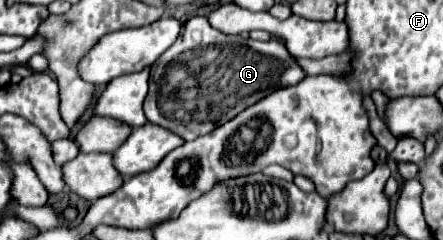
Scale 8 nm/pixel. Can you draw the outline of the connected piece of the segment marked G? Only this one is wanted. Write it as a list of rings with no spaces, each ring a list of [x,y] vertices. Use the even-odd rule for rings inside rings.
[[[194,16],[194,18],[190,18],[186,24],[182,26],[178,40],[152,64],[152,68],[150,68],[150,90],[148,90],[148,96],[146,96],[146,100],[144,100],[144,114],[146,114],[148,122],[158,124],[158,126],[162,126],[162,128],[168,128],[168,130],[180,134],[184,140],[194,140],[194,138],[198,138],[198,136],[204,136],[204,134],[212,132],[214,128],[222,126],[224,122],[232,120],[238,112],[242,112],[244,108],[248,108],[248,106],[252,106],[254,102],[258,102],[260,96],[264,98],[264,96],[270,94],[272,90],[278,90],[278,88],[282,88],[282,86],[292,86],[292,84],[300,82],[302,78],[304,78],[304,72],[300,70],[300,66],[298,66],[296,60],[288,54],[286,46],[284,46],[280,40],[272,38],[272,40],[268,40],[268,42],[258,42],[258,40],[244,40],[242,36],[228,36],[228,34],[222,34],[220,30],[212,28],[212,26],[208,24],[208,18],[206,18],[206,16]],[[192,56],[198,56],[198,72],[200,72],[200,68],[202,68],[202,70],[204,70],[204,68],[216,68],[216,70],[220,72],[220,74],[214,74],[214,82],[210,82],[210,90],[214,90],[214,94],[220,94],[220,98],[216,98],[216,96],[206,96],[206,94],[204,94],[204,96],[198,96],[196,100],[192,100],[192,102],[190,102],[192,108],[188,108],[188,106],[184,106],[184,102],[176,96],[178,90],[182,90],[182,88],[178,88],[178,84],[176,84],[176,80],[174,80],[174,74],[176,74],[176,70],[184,70],[184,72],[188,74],[188,66],[186,66],[186,64],[190,64]]]

